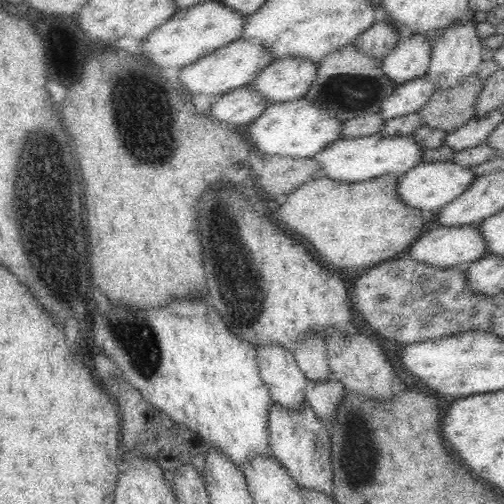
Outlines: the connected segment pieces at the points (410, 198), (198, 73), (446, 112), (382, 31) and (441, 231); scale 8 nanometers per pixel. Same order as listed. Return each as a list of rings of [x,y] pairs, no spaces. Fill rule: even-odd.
[[[448,160],[418,163],[414,168],[396,176],[396,179],[395,193],[404,204],[421,212],[425,210],[437,212],[457,196],[460,196],[476,178],[471,171],[471,167],[458,166]]]
[[[238,39],[228,43],[226,46],[217,48],[206,56],[202,56],[196,62],[182,67],[179,73],[180,84],[182,84],[184,90],[192,92],[194,96],[202,94],[202,96],[213,96],[215,98],[225,92],[247,85],[272,60],[274,58],[271,58],[269,52],[262,48],[256,40],[246,41]]]
[[[476,75],[470,76],[466,82],[448,88],[448,90],[434,91],[430,95],[428,103],[417,112],[419,122],[422,125],[429,126],[434,130],[441,130],[442,132],[450,132],[464,126],[470,119],[472,119],[472,110],[476,104],[476,99],[483,89],[484,82],[480,82]]]
[[[384,20],[369,27],[356,40],[352,41],[351,45],[362,54],[367,54],[370,58],[383,59],[396,46],[399,36]]]
[[[479,224],[460,228],[431,228],[415,240],[406,250],[412,260],[432,268],[466,267],[467,264],[486,257]]]

